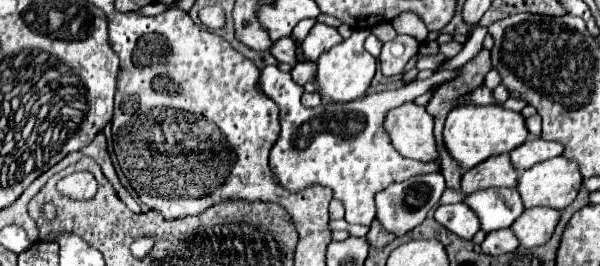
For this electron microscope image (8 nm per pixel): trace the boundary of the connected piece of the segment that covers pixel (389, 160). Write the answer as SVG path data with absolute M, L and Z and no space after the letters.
M277 66L261 70L261 82L265 94L281 110L281 134L271 150L271 172L281 186L291 192L299 192L307 186L319 184L333 190L335 198L345 204L345 220L349 224L371 224L375 218L375 194L393 182L403 182L409 176L421 172L439 170L437 162L417 162L403 158L391 144L383 120L387 112L405 102L413 102L425 92L433 92L441 84L453 80L457 70L435 72L427 80L415 80L399 90L379 92L359 98L351 104L321 104L317 108L305 108L301 104L303 86L291 80L289 72L281 72Z

